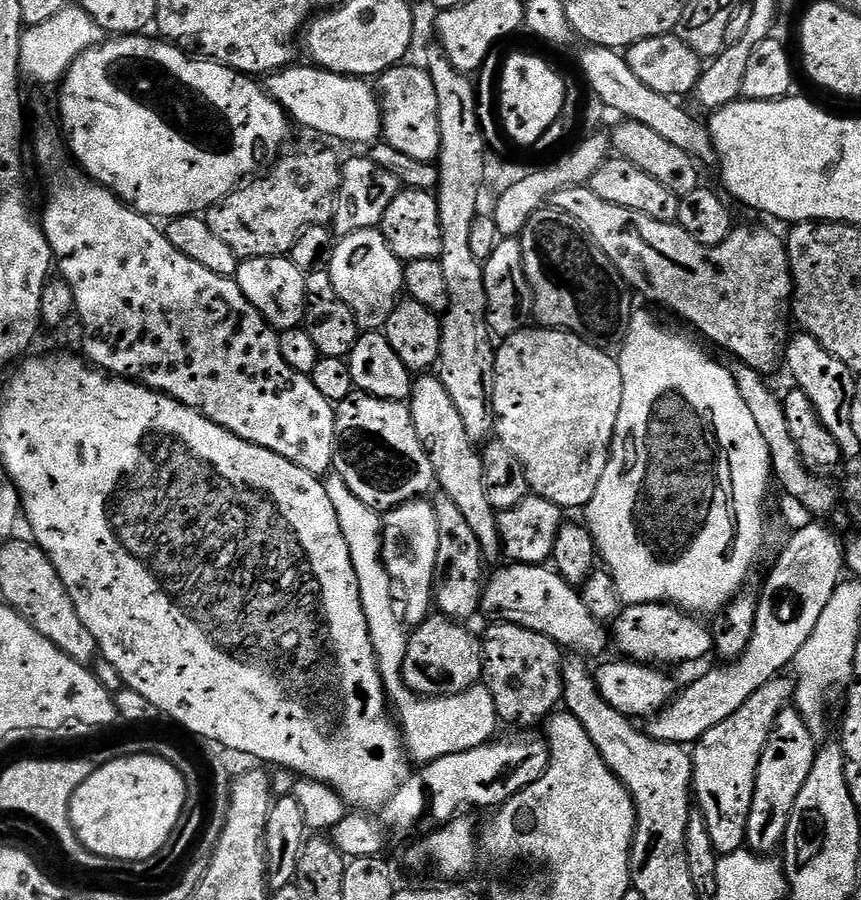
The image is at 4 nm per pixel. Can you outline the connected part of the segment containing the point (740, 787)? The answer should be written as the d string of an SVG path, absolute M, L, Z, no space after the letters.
M781 674L776 679L766 682L762 690L750 694L750 698L726 722L714 726L701 740L696 741L692 757L692 786L694 800L700 803L699 815L704 817L706 830L710 834L710 842L716 847L717 853L727 854L739 852L746 844L746 826L752 814L752 799L758 774L758 762L762 758L762 750L770 738L772 728L776 724L778 714L783 708L793 703L793 681Z

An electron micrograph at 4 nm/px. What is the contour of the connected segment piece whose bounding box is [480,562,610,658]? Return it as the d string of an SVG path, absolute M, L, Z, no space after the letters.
M515 562L505 563L505 568L500 568L496 573L487 577L480 593L480 612L488 615L492 622L503 622L505 624L517 624L520 627L529 628L544 634L548 638L555 640L561 649L571 650L585 658L593 658L604 647L609 647L610 636L607 631L602 629L601 621L586 610L582 602L579 591L573 585L566 583L562 577L551 567L542 564L517 564Z

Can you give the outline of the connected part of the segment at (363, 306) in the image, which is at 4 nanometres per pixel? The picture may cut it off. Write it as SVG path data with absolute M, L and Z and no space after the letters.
M379 227L358 230L349 236L341 236L335 241L332 249L332 261L326 266L330 274L330 282L334 282L334 290L338 290L338 298L354 310L354 318L358 322L361 333L375 332L383 329L384 323L394 314L394 306L399 304L404 292L404 264L390 250L386 238Z

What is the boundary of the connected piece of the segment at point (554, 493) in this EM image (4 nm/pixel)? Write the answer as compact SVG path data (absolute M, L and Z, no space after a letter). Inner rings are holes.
M543 326L521 327L520 331L512 336L505 336L499 341L496 348L496 373L494 374L494 394L492 405L496 422L494 432L499 443L506 450L510 450L518 458L518 462L524 468L528 479L528 487L535 495L554 502L561 510L568 508L587 509L590 498L594 498L594 490L598 490L598 482L608 465L608 455L612 452L612 439L618 422L618 410L622 410L622 370L619 359L615 355L607 356L603 347L590 343L583 335L575 336L572 332L558 328L546 328ZM552 472L560 480L548 480Z

